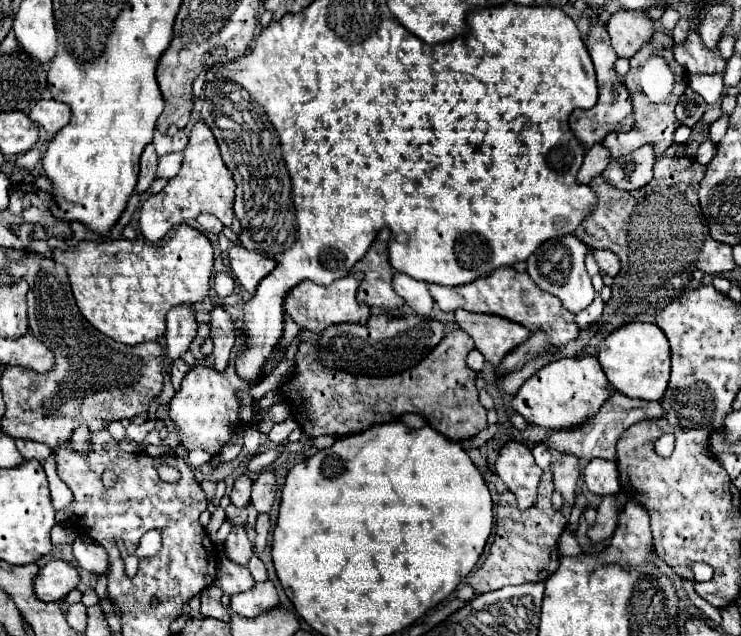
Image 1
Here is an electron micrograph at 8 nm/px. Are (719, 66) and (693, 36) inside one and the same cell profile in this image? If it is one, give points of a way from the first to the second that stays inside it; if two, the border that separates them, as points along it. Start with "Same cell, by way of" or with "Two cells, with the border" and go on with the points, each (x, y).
Same cell, by way of (718, 64), (701, 54)

